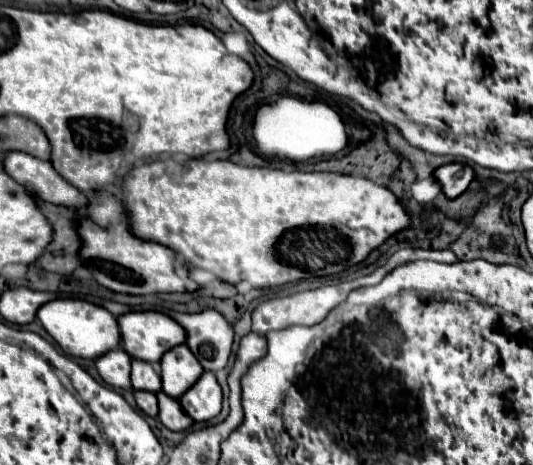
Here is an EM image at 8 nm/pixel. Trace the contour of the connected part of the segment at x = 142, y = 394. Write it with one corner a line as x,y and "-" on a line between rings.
134,390
134,400
148,416
154,416
154,418
158,416
158,402
156,402
156,394
154,392

